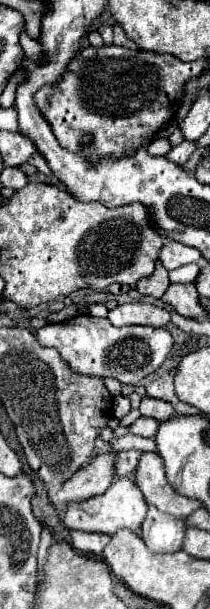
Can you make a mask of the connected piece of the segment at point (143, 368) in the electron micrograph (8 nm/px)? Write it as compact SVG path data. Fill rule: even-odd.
M82 313L72 317L64 323L50 323L36 333L40 345L54 347L60 357L78 373L96 375L96 377L114 377L120 383L138 385L146 375L154 373L172 347L170 333L160 327L142 327L142 325L128 325L128 327L112 327L110 321L92 317Z

